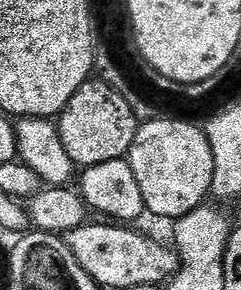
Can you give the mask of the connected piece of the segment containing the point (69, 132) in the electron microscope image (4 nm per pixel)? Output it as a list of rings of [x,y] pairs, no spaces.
[[[89,80],[70,96],[70,104],[58,115],[58,127],[62,145],[76,168],[106,164],[106,160],[118,160],[127,155],[134,144],[138,120],[126,104],[123,94],[109,82]]]

